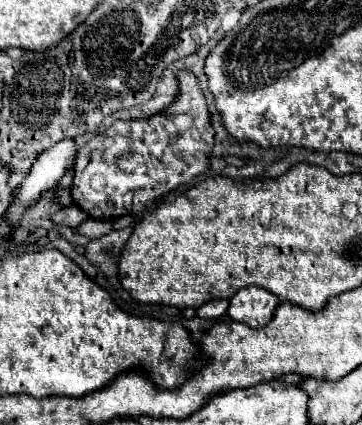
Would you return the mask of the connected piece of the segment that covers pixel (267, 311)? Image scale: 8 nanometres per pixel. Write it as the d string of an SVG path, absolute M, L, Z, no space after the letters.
M250 285L250 287L242 287L242 291L238 291L230 299L228 315L234 321L242 321L248 327L260 329L266 327L266 323L270 323L278 303L280 299L276 295L270 295L270 291Z

